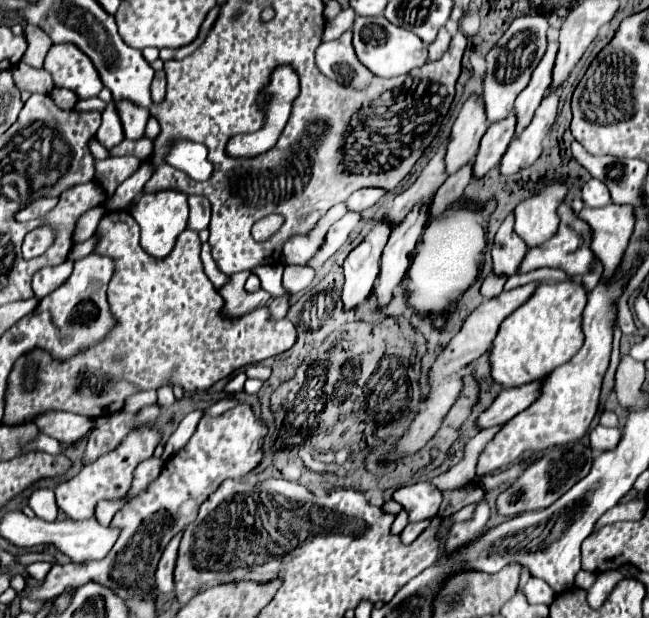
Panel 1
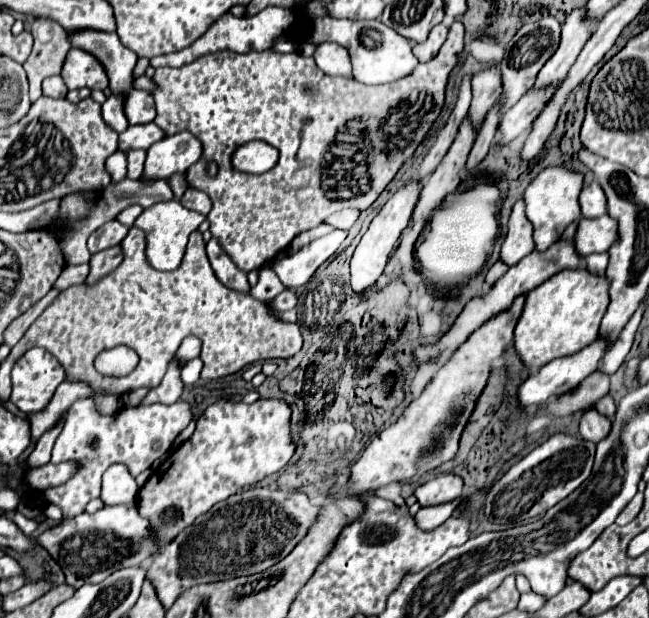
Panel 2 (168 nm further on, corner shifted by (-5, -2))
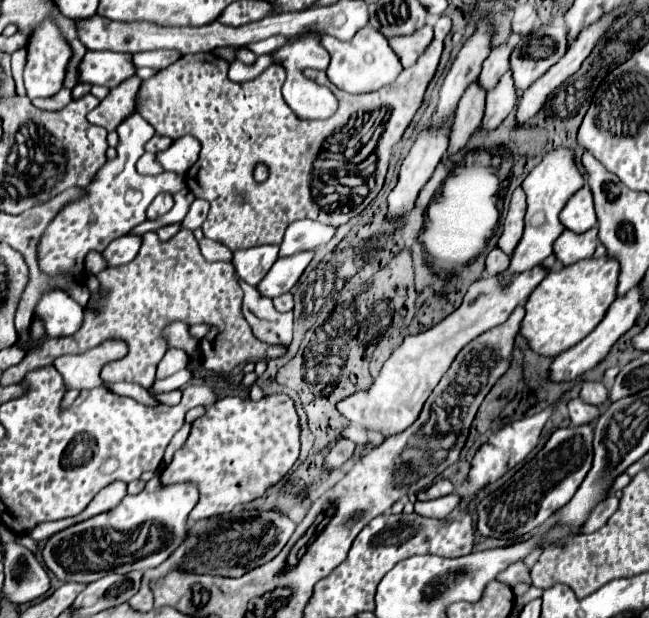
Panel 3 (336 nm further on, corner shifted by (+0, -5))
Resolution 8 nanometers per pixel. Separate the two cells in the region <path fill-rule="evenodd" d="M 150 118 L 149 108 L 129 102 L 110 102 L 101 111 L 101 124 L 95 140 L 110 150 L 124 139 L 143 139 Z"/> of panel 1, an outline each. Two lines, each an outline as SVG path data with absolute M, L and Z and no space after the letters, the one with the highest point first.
M110 102L101 111L101 124L95 140L110 150L110 148L118 145L124 139L123 126L115 102Z
M115 103L120 116L125 139L137 140L145 137L146 124L152 118L149 108L134 106L134 103Z

